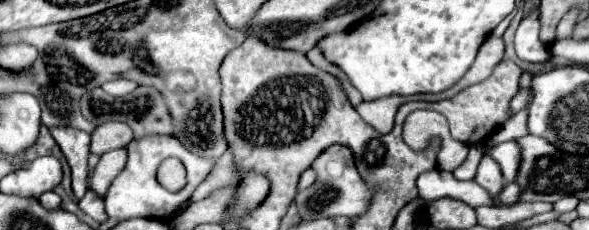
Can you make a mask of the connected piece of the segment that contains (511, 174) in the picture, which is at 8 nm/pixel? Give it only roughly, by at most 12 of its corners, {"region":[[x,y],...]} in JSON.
{"region":[[495,146],[489,156],[499,162],[507,182],[517,180],[521,146]]}

